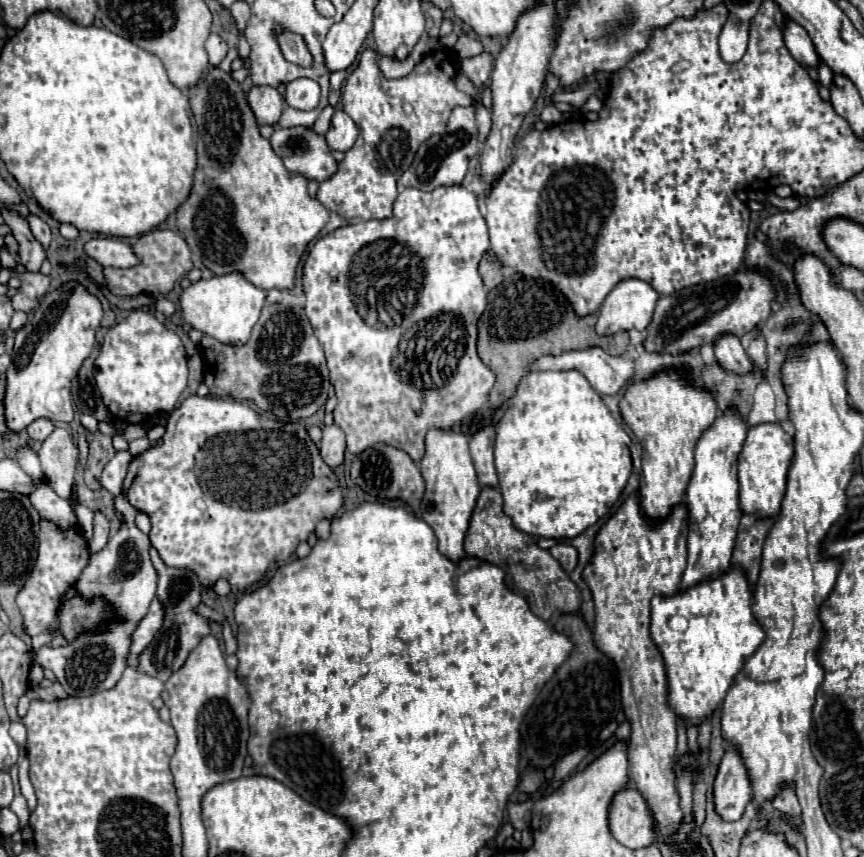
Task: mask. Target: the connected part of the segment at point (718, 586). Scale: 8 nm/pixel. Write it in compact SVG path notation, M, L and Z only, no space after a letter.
M730 568L720 576L706 578L686 590L678 590L672 596L664 594L654 596L650 634L666 662L670 706L674 708L676 714L682 714L688 724L700 724L708 714L714 712L714 708L724 700L726 690L730 688L738 668L742 668L746 656L752 656L754 648L758 648L758 644L762 644L766 636L762 624L756 620L752 612L752 590L744 568Z

